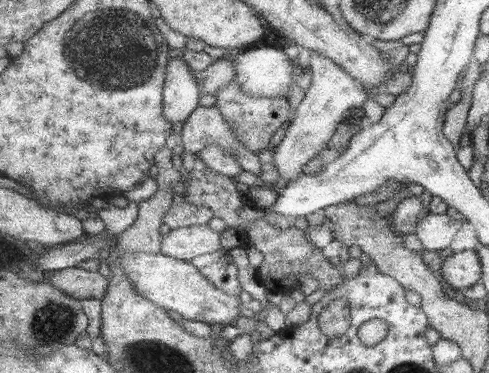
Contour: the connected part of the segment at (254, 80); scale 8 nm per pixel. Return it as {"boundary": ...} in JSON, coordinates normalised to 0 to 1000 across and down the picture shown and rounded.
{"boundary":[[[573,129],[505,131],[474,139],[487,228],[521,257],[589,257],[601,201],[613,188]]]}

